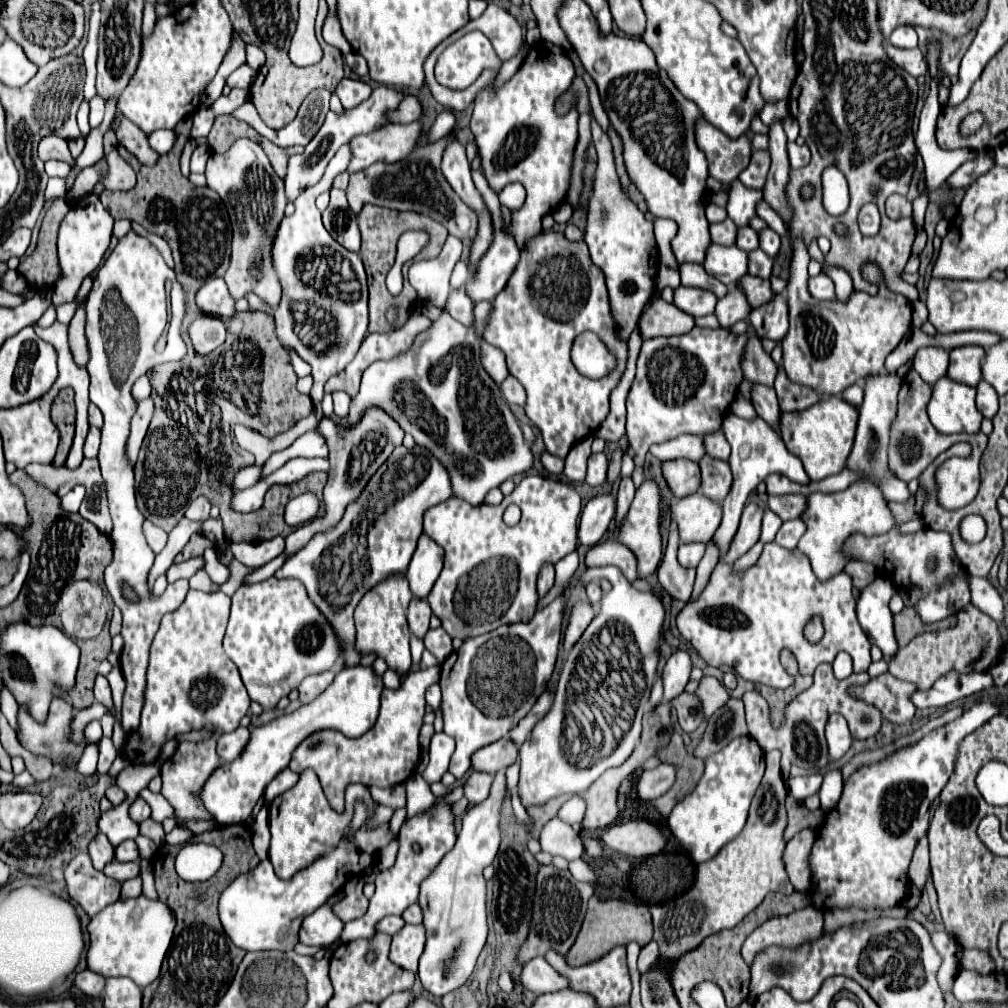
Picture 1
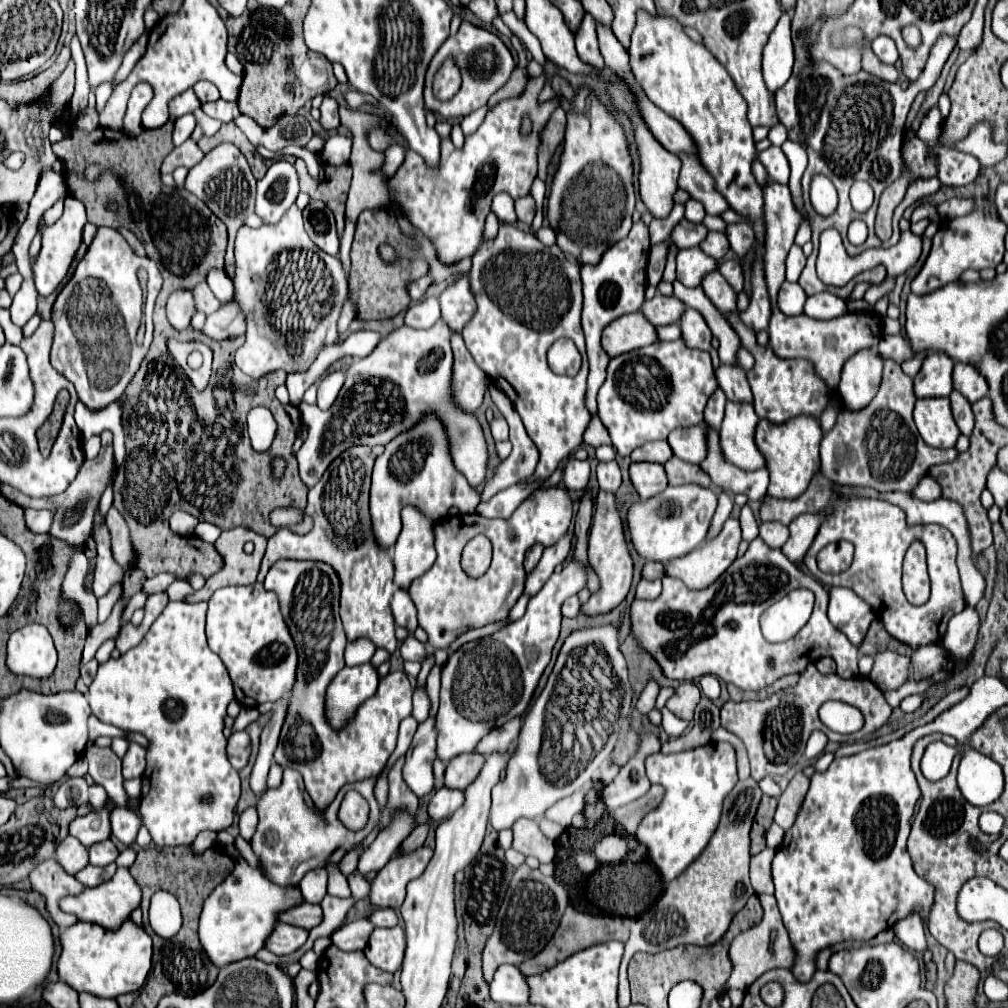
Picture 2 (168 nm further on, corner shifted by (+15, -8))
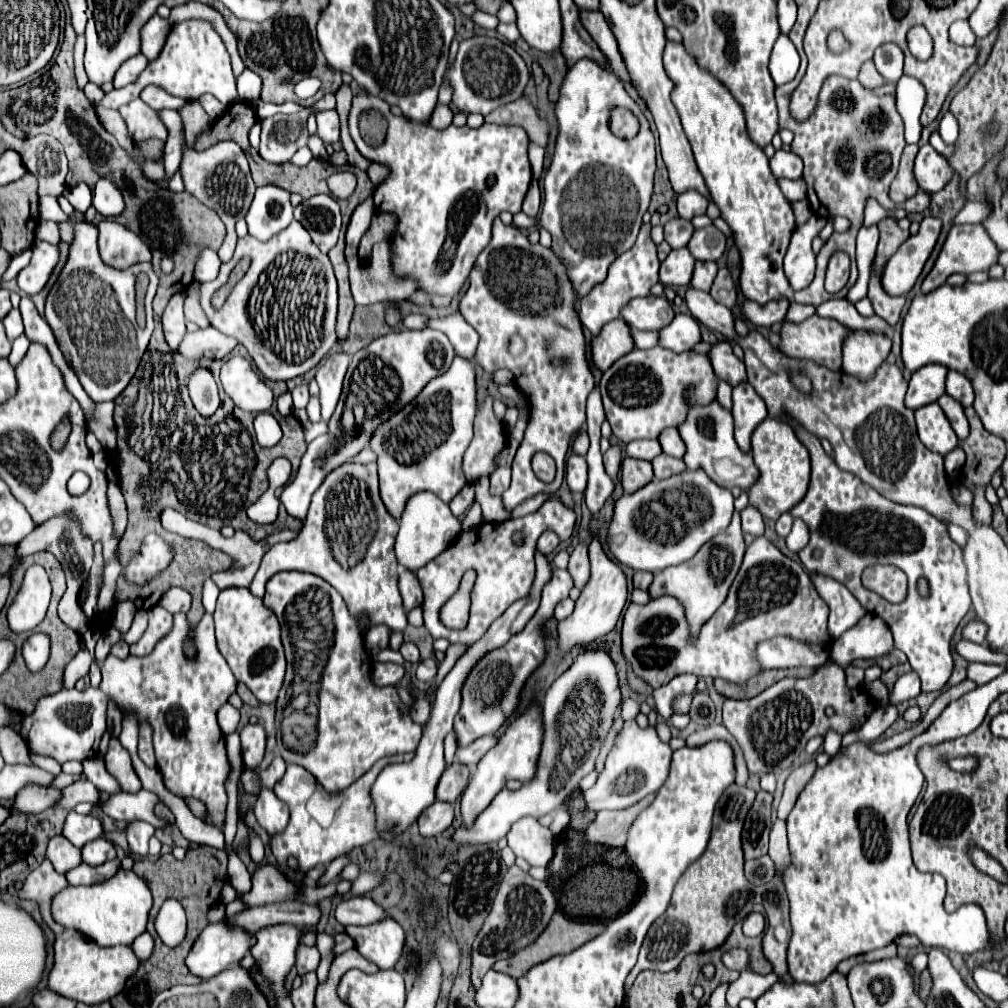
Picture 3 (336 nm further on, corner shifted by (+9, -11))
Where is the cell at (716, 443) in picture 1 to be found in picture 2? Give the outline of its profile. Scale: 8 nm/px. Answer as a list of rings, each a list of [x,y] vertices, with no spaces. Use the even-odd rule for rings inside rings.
[[[703,425],[689,429],[673,429],[667,439],[669,447],[673,449],[673,455],[687,463],[699,463],[707,455],[707,437]]]

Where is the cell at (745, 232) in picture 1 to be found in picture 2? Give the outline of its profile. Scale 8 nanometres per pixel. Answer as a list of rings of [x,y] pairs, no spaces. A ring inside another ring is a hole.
[[[709,231],[707,237],[705,237],[705,241],[701,241],[699,249],[701,249],[703,253],[707,253],[709,257],[713,257],[713,259],[719,261],[719,259],[723,259],[723,255],[729,251],[729,241],[727,241],[725,233]]]

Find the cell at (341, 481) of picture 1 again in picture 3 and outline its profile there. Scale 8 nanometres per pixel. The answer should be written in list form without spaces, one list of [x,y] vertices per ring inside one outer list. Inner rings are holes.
[[[347,462],[335,468],[313,494],[305,526],[299,536],[295,540],[275,544],[263,556],[249,590],[255,592],[255,596],[263,596],[267,580],[283,570],[311,572],[327,580],[343,596],[351,616],[359,616],[367,624],[365,630],[385,624],[391,632],[403,632],[407,628],[407,616],[399,596],[399,566],[393,552],[398,530],[399,522],[385,512],[379,498],[377,464]],[[341,562],[355,564],[345,568]]]

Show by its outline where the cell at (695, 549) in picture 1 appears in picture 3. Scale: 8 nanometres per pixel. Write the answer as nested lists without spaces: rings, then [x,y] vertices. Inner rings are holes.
[[[635,572],[633,574],[633,586],[635,588],[647,590],[651,586],[651,582],[653,582],[653,574],[651,572]]]

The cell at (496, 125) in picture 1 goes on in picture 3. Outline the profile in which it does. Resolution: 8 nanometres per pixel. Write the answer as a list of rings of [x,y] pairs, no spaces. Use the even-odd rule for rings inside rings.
[[[369,94],[353,98],[353,108],[349,114],[349,132],[359,152],[367,160],[387,164],[391,170],[387,180],[375,188],[373,200],[377,210],[393,212],[399,218],[397,234],[393,236],[395,274],[415,278],[421,290],[443,296],[455,296],[467,280],[477,256],[491,240],[493,218],[497,218],[503,210],[521,210],[523,198],[533,178],[531,164],[527,158],[527,132],[519,126],[497,126],[487,122],[477,130],[471,130],[469,126],[455,128],[453,124],[445,130],[435,130],[419,122],[411,122],[405,116],[393,116],[383,100]],[[369,110],[377,110],[379,114],[383,114],[389,124],[387,136],[381,146],[369,146],[361,138],[359,116]]]

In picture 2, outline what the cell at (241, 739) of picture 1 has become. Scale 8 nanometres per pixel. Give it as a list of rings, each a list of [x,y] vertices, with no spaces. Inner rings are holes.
[[[239,731],[239,733],[233,733],[229,737],[229,743],[227,743],[227,755],[229,755],[229,761],[231,765],[241,771],[247,763],[249,763],[249,755],[251,755],[251,739],[247,735],[247,731]]]

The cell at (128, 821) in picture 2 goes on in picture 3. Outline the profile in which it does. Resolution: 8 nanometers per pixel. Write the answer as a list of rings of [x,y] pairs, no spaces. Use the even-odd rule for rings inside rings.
[[[133,820],[125,826],[125,834],[127,834],[127,842],[131,852],[139,854],[139,856],[147,856],[147,844],[149,838],[155,834],[155,828],[143,820]]]

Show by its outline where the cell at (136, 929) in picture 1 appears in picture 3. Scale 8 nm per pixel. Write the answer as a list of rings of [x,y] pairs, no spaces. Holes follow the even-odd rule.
[[[65,930],[61,936],[57,936],[53,948],[55,948],[55,964],[49,974],[49,988],[61,996],[85,1004],[101,1004],[117,996],[125,988],[125,982],[137,972],[141,964],[131,946],[103,948],[97,946],[93,940],[85,938],[77,930]]]

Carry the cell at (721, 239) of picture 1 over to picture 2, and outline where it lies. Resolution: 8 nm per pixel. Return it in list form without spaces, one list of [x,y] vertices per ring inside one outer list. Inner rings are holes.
[[[681,219],[671,235],[669,235],[669,241],[673,245],[677,245],[679,249],[689,249],[689,247],[697,247],[703,239],[705,239],[705,233],[707,233],[707,227],[701,225],[701,223],[691,223],[687,219]]]

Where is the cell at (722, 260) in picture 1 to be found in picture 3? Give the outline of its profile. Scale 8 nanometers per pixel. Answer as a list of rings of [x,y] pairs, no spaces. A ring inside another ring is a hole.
[[[687,248],[671,250],[667,260],[661,264],[659,278],[665,286],[689,286],[695,270],[695,258]]]

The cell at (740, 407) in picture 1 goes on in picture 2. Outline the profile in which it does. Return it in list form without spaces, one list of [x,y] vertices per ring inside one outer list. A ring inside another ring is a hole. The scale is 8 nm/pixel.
[[[685,309],[685,313],[681,315],[681,321],[679,321],[679,329],[681,329],[681,339],[685,341],[685,345],[689,345],[691,349],[709,351],[713,368],[717,369],[720,365],[718,352],[709,345],[713,335],[711,335],[705,319],[701,317],[701,313],[697,313],[695,309]]]

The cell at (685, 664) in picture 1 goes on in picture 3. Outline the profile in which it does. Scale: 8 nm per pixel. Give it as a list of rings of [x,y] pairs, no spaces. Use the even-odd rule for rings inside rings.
[[[623,698],[623,720],[631,720],[631,718],[637,718],[639,714],[639,704],[631,698]]]

